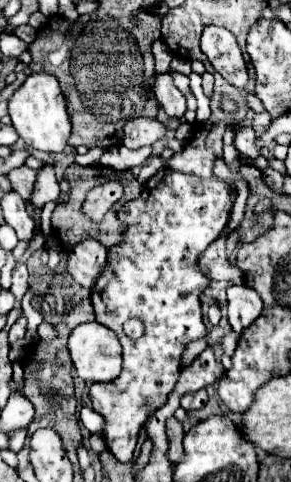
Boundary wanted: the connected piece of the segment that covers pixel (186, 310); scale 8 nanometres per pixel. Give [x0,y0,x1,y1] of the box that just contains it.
[89,168,231,462]

